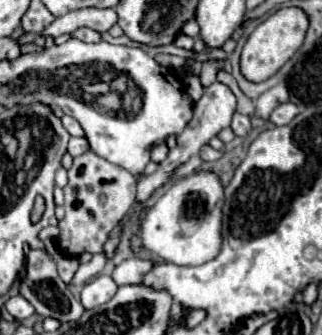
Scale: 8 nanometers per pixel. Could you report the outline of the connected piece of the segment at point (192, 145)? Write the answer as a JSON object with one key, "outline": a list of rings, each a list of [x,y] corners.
{"outline":[[[215,81],[215,83],[211,83],[209,87],[205,87],[205,93],[201,95],[201,99],[199,99],[197,105],[195,105],[193,119],[187,123],[185,131],[177,137],[177,147],[169,151],[167,159],[161,163],[161,169],[157,169],[153,175],[147,175],[145,179],[139,181],[139,185],[137,185],[137,199],[139,199],[141,203],[145,203],[155,189],[159,189],[161,185],[165,185],[165,183],[169,181],[169,175],[171,175],[171,171],[173,171],[177,165],[185,163],[191,155],[197,155],[197,153],[201,151],[201,147],[209,143],[211,137],[215,137],[221,129],[229,127],[229,125],[231,125],[231,117],[233,117],[233,113],[235,113],[235,107],[237,107],[237,99],[235,99],[233,91],[231,91],[227,85]]]}

